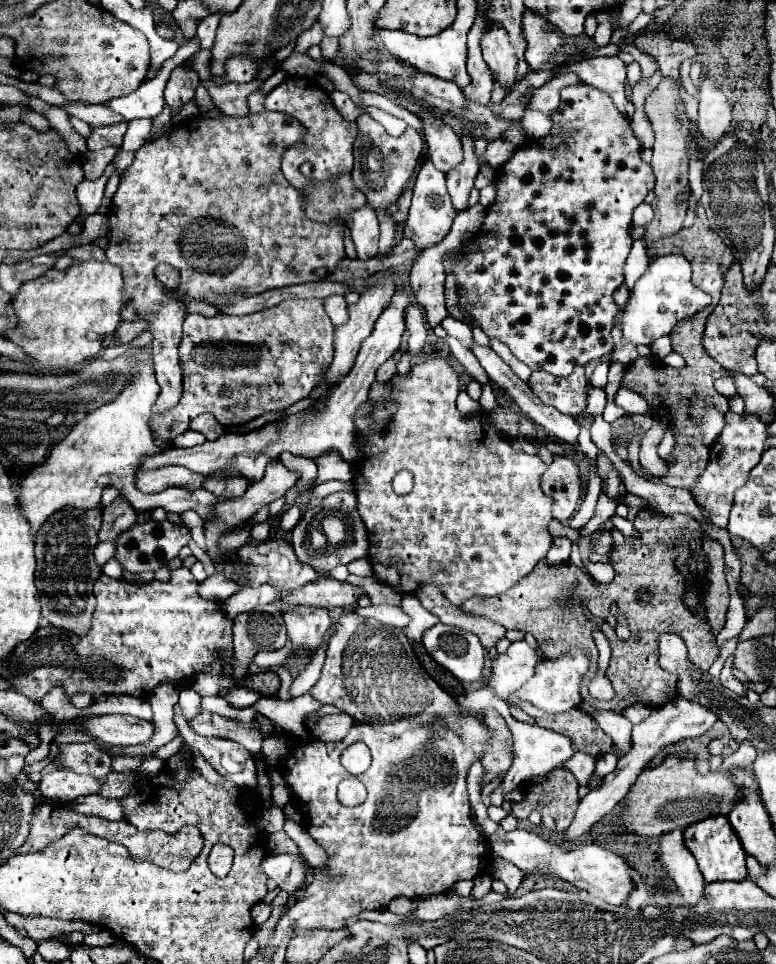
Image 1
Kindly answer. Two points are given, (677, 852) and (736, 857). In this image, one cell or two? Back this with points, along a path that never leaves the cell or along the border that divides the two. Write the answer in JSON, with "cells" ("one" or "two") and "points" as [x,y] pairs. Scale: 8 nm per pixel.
{"cells":"two","points":[[683,831],[684,844],[696,859],[701,875],[707,883]]}

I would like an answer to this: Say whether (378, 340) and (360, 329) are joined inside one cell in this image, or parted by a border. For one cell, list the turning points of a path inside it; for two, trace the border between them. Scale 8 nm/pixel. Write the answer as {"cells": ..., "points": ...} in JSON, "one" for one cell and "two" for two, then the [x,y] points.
{"cells":"two","points":[[331,387],[340,384],[352,371],[361,345],[372,334],[376,320],[389,306],[391,297],[398,290]]}

